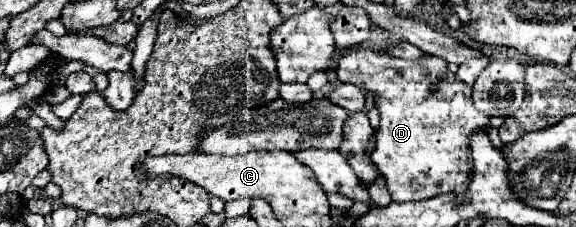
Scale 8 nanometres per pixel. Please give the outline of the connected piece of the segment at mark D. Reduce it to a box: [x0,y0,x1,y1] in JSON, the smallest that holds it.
[336,49,488,203]

